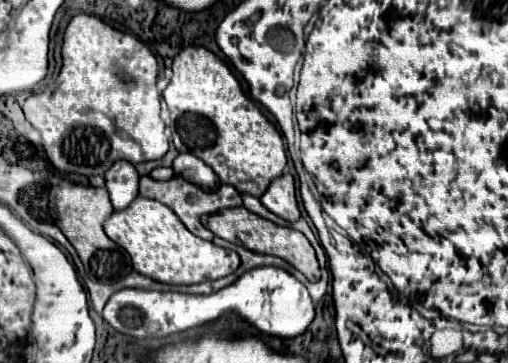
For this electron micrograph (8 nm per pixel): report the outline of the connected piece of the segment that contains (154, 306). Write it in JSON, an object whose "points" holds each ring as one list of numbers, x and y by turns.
{"points":[[258,267,246,271,236,283,222,287,210,295,190,295,176,291,142,291,142,289,122,289,116,291,104,311,102,317,120,333,148,339,148,337,168,337,174,333,182,333,192,327,200,327,228,313,242,315,252,327,262,333,276,337,296,337,306,331,306,327,314,319,314,303,308,295,308,289,288,271,280,267]]}

